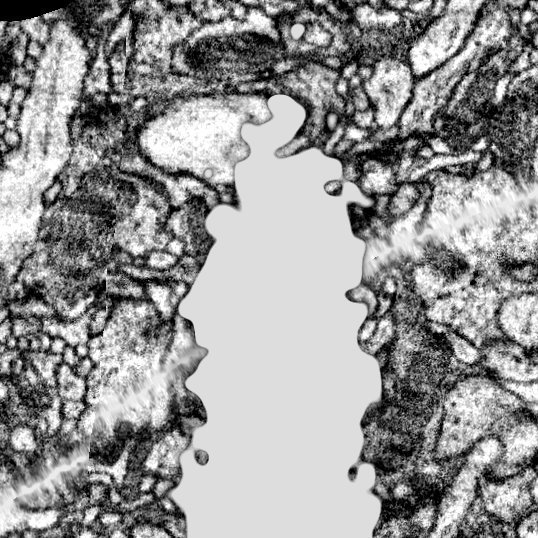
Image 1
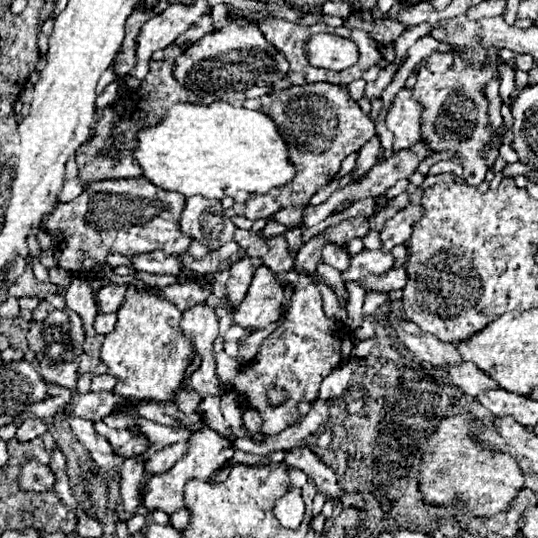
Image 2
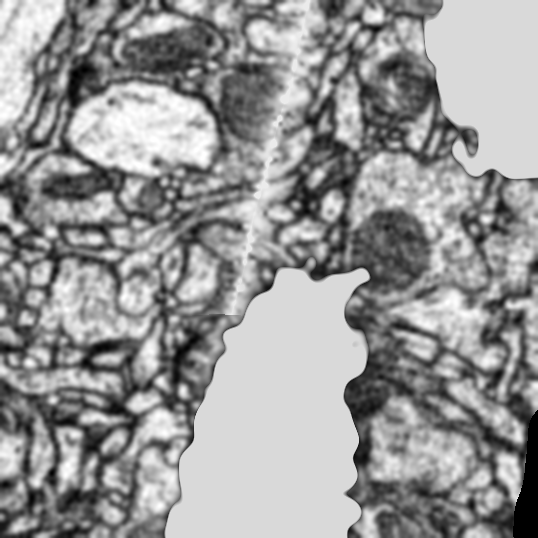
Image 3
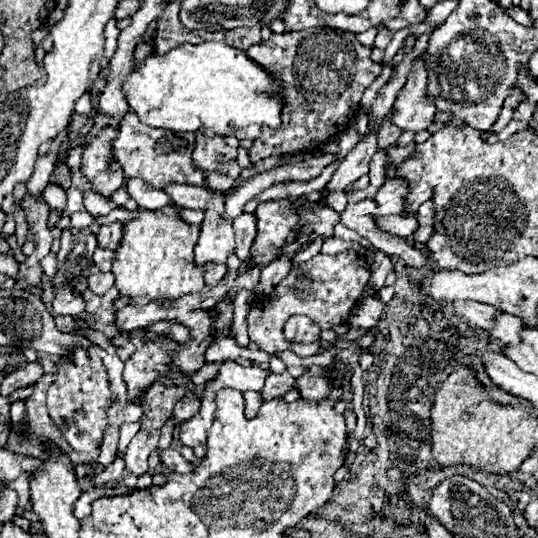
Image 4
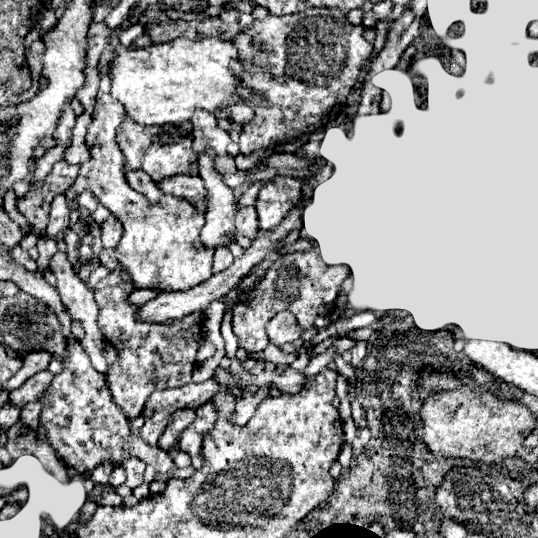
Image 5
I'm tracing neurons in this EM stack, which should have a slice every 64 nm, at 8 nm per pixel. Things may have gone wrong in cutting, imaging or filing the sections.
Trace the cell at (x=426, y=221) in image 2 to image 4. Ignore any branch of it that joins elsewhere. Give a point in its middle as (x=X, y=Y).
(x=495, y=201)

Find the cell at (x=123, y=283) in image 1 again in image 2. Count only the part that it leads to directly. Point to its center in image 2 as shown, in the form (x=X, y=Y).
(x=108, y=299)

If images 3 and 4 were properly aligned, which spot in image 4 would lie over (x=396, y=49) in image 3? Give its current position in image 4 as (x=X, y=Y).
(x=466, y=27)

